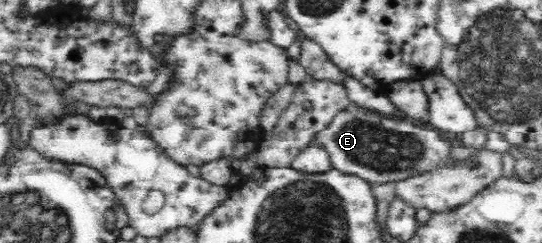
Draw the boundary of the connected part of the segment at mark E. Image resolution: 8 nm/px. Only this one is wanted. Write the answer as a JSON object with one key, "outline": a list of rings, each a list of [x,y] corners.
{"outline":[[[367,108],[339,110],[327,127],[313,135],[312,143],[327,151],[333,169],[361,177],[369,184],[399,182],[425,171],[458,166],[458,160],[453,157],[453,145],[441,139],[435,128],[423,129],[407,117],[391,119]]]}

